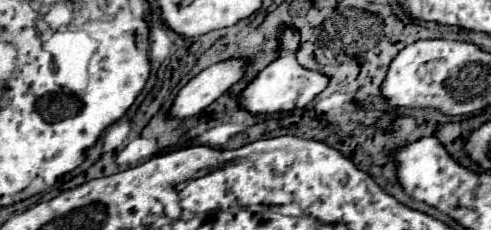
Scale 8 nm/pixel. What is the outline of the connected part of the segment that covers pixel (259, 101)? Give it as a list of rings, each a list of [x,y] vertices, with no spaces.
[[[290,25],[280,27],[280,47],[278,47],[278,57],[268,63],[238,95],[238,107],[252,113],[280,113],[280,111],[292,111],[296,107],[306,107],[320,91],[326,89],[328,77],[322,73],[314,73],[310,69],[304,69],[300,63],[296,63],[296,51],[298,51],[298,41],[300,41],[300,31]]]

